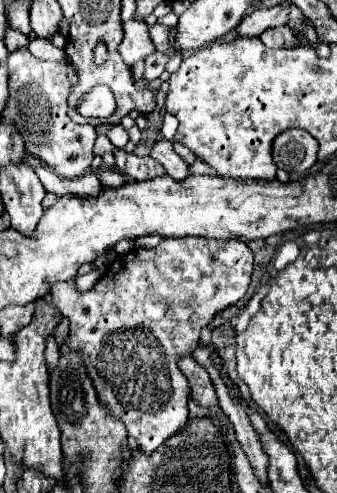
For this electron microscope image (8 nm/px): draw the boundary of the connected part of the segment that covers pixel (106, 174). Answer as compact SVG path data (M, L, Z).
M103 170L103 172L101 172L101 180L103 180L109 188L117 188L117 186L127 184L127 178L125 178L125 176L115 174L115 172L109 172L109 170Z

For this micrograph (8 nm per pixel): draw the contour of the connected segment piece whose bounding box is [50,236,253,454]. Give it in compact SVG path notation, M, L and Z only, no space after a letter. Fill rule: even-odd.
M185 236L185 238L163 238L155 248L133 248L129 250L127 254L119 254L107 268L105 276L101 276L95 286L87 292L79 292L74 280L68 280L64 282L58 282L52 286L51 302L53 305L59 308L62 316L67 318L70 322L69 338L65 342L65 346L73 348L73 350L79 350L85 358L95 358L95 370L91 370L91 380L97 388L97 394L99 394L99 400L109 406L109 410L113 412L113 416L117 416L125 426L127 426L127 432L131 438L137 440L139 448L147 454L155 452L159 448L159 444L163 440L167 440L169 436L173 436L173 432L177 432L179 428L185 426L185 422L189 420L189 408L187 408L187 402L189 402L189 382L185 380L185 376L181 374L181 370L177 368L177 360L179 356L183 354L189 354L197 342L199 342L199 332L203 326L209 324L209 320L225 310L227 306L239 302L237 300L237 292L241 292L241 296L247 292L247 286L251 282L251 272L253 272L253 252L247 248L247 244L243 240L237 240L237 238L229 238L229 240L215 240L215 238L195 238L195 236Z

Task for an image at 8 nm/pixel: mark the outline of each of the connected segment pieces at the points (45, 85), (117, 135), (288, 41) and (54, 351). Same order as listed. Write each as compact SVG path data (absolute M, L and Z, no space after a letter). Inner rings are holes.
M19 48L9 54L9 100L5 106L3 116L19 124L20 134L23 136L25 150L45 164L49 164L57 174L65 178L83 176L93 162L93 144L97 138L95 126L79 126L67 116L67 96L71 90L71 82L67 82L67 66L59 62L41 62L37 60L27 48Z
M121 124L112 126L107 133L107 137L115 147L124 147L129 141L128 132Z
M281 26L281 28L269 28L265 30L261 36L261 42L267 46L267 48L293 48L297 46L297 38L293 34L293 30L289 26Z
M49 335L46 340L45 359L49 372L57 366L59 362L59 349L55 339Z

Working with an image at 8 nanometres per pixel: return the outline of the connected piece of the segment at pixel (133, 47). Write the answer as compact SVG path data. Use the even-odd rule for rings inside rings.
M129 20L125 22L123 28L125 28L125 38L117 50L123 62L133 66L137 60L145 60L149 52L155 50L155 46L149 36L149 26L143 20Z

